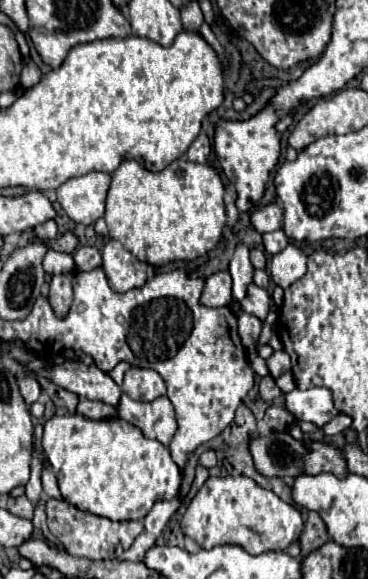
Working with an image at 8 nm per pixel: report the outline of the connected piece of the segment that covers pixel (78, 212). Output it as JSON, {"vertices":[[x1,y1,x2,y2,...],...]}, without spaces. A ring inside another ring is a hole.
{"vertices":[[89,172,79,178,71,178,57,188,57,202,63,212,79,224,95,224,105,214,107,190,111,176,105,172]]}

